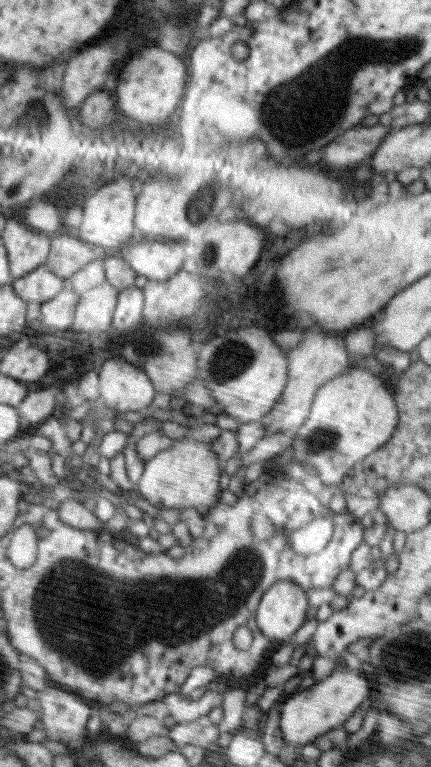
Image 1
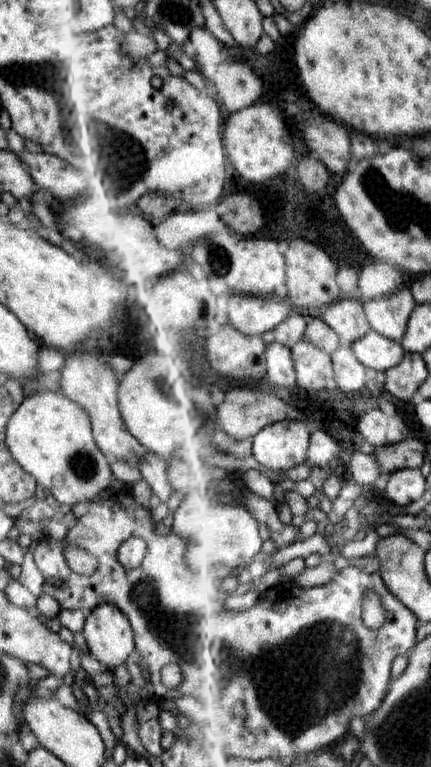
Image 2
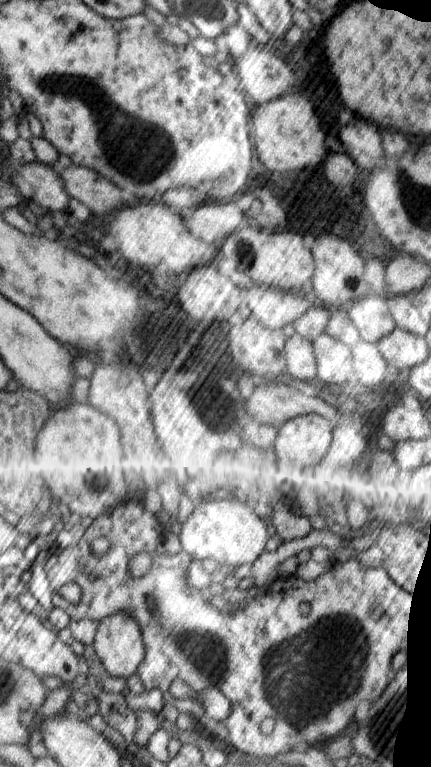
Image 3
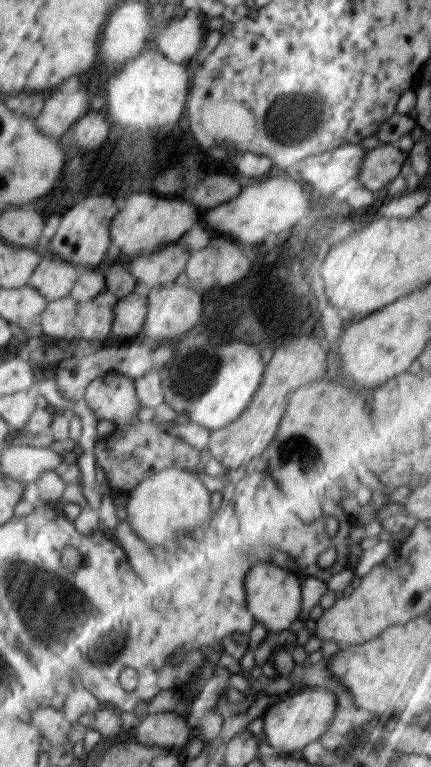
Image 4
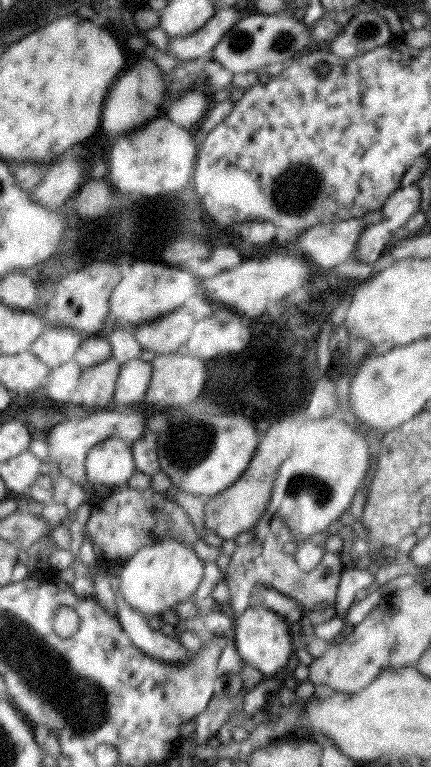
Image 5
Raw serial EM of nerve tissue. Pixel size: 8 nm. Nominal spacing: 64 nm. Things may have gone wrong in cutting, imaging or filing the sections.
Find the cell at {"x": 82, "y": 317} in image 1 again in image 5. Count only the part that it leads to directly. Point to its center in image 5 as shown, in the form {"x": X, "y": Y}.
{"x": 99, "y": 388}

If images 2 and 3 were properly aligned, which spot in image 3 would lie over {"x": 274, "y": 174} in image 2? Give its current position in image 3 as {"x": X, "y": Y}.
{"x": 302, "y": 166}

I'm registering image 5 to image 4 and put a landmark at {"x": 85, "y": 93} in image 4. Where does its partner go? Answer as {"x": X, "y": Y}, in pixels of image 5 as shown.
{"x": 92, "y": 157}

